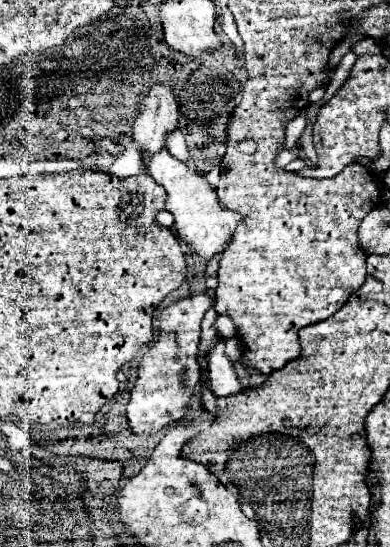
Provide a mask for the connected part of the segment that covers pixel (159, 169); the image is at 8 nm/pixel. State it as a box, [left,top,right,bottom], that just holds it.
[145,148,239,258]

